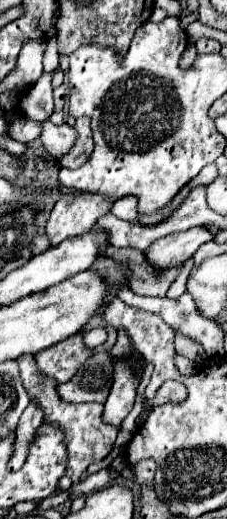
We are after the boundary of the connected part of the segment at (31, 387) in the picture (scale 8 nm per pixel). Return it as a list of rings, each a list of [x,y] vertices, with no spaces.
[[[23,355],[17,359],[19,369],[21,369],[21,377],[23,377],[23,385],[29,391],[29,397],[35,397],[35,401],[39,401],[39,405],[43,405],[45,411],[45,423],[57,423],[63,433],[65,433],[65,441],[67,441],[67,451],[69,451],[69,463],[67,463],[67,477],[71,477],[73,483],[79,481],[81,473],[91,465],[97,463],[101,459],[105,459],[111,449],[113,443],[117,439],[117,429],[111,425],[105,425],[101,421],[103,415],[103,405],[101,403],[67,403],[59,397],[59,393],[55,391],[55,387],[47,385],[47,375],[43,375],[37,365],[35,365],[35,357],[33,355]]]

